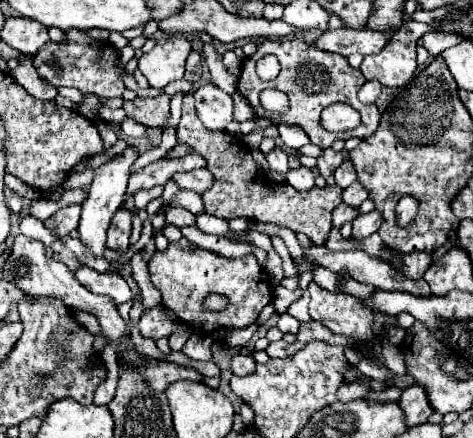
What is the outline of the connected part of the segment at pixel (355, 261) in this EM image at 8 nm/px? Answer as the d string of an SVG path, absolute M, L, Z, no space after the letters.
M313 245L309 251L305 251L305 255L309 261L313 261L333 273L347 269L355 281L369 283L377 289L385 289L385 291L401 291L401 289L417 291L419 289L421 295L429 293L429 285L425 281L409 281L397 269L393 269L389 263L383 263L377 257L367 255L365 251L333 253L327 247Z

